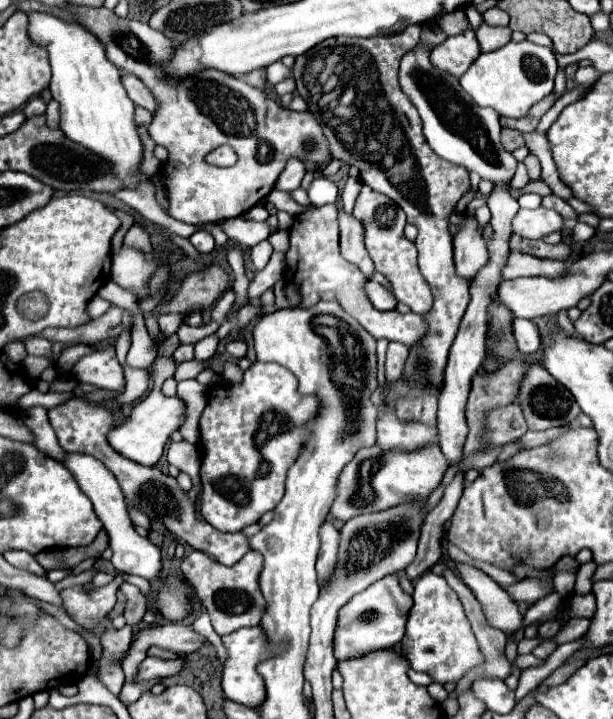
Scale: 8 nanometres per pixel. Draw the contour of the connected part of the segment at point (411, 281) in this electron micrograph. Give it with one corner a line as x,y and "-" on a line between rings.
361,186
361,192
355,200
353,216
365,228
365,248
375,264
375,270
381,272
389,284
393,286
393,294
399,302
407,304
415,314
427,314
433,306
433,294
427,280
421,276
417,266
417,250
415,244
403,236
405,212
387,196
371,190
369,186

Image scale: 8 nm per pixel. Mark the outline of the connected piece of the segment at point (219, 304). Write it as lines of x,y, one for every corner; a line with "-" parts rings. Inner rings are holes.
229,290
229,292
225,292
217,302
215,302
215,306
211,308
211,320
215,320
215,322
223,322
225,320
225,316
229,314
229,310
231,310
231,306
233,306
233,300
235,300
235,294

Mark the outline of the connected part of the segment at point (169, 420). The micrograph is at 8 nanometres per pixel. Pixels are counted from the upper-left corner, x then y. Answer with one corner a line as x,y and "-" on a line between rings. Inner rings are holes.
151,390
147,394
147,398
143,398
139,404
133,406
131,416
125,418
121,424
117,424
107,434
107,442
121,456
125,456
137,464
143,464
143,466
153,466
161,458
169,436
181,426
183,414
185,414
185,408
183,408
181,400
177,400
175,396
167,398
161,394
161,390

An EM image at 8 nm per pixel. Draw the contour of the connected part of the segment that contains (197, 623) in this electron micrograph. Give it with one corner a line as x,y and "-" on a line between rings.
201,613
197,619
195,619
192,626
196,632
199,632
199,634
205,636
208,642
213,644
216,651
219,652
219,658
221,658
221,662
225,662
225,650
223,650
221,636
215,632
208,613

